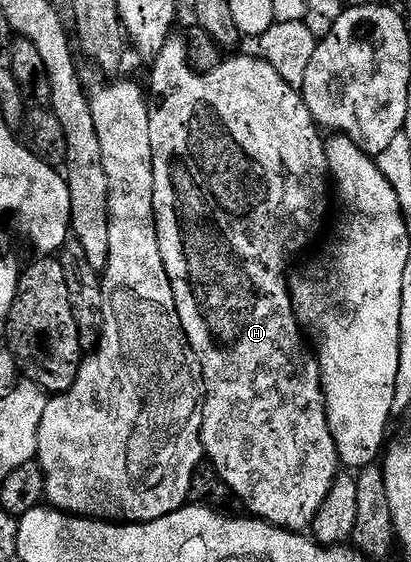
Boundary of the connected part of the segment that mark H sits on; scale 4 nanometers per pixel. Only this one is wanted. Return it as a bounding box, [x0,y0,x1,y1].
[148,37,339,532]

